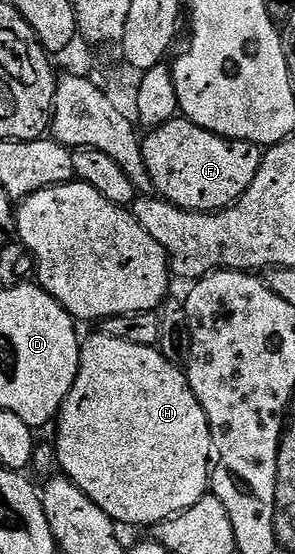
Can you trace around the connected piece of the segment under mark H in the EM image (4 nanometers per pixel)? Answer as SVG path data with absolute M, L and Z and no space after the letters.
M101 333L90 335L87 339L85 336L81 340L81 345L82 352L80 353L76 381L58 413L56 420L58 440L53 440L52 443L61 474L72 480L92 502L100 505L100 509L104 509L104 513L108 513L108 517L112 517L115 524L118 525L127 523L130 527L150 529L166 519L171 519L173 515L179 515L192 505L196 505L196 501L203 499L212 487L212 444L208 417L204 413L200 401L192 393L190 382L186 380L185 370L177 362L166 359L158 347L132 345L128 341L120 341L116 337L108 337Z

